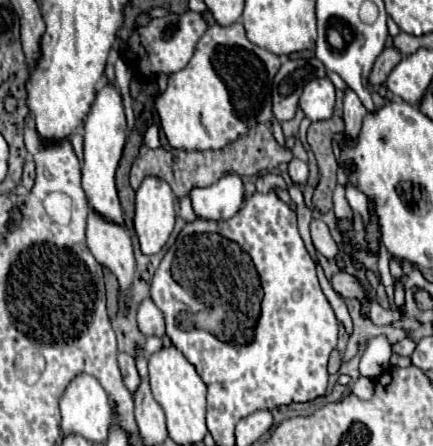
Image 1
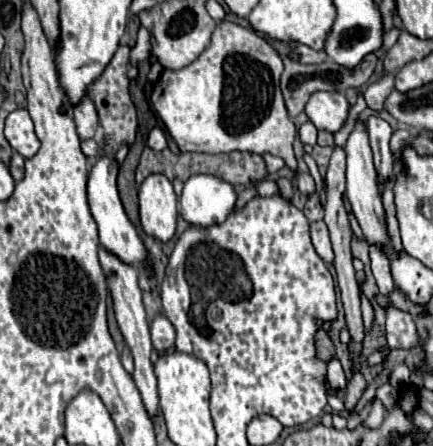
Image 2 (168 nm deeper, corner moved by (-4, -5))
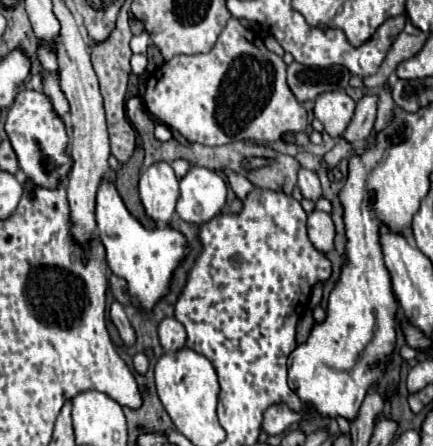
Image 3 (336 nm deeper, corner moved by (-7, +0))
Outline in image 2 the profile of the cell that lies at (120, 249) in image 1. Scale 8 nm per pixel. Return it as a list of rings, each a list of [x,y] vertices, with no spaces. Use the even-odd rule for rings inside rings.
[[[103,246],[99,248],[99,262],[103,266],[105,278],[107,278],[107,286],[111,290],[113,296],[113,310],[115,310],[115,318],[117,324],[125,336],[127,346],[131,348],[131,354],[135,358],[135,372],[133,372],[133,380],[139,388],[139,394],[143,398],[145,410],[149,412],[151,418],[161,414],[159,408],[159,396],[157,396],[157,378],[153,372],[153,364],[151,364],[151,336],[149,336],[149,324],[145,320],[145,308],[143,308],[143,300],[141,300],[141,288],[137,282],[137,268],[135,264],[125,264],[123,260],[119,260],[115,254],[111,254],[109,250],[105,250]]]

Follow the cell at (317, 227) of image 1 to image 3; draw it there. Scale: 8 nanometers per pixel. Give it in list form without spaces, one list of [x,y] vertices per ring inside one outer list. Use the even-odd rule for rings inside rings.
[[[314,209],[308,215],[308,237],[322,253],[328,253],[334,247],[334,223],[328,213]]]

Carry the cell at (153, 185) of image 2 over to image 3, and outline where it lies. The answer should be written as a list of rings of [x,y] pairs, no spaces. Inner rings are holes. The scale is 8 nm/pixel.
[[[164,161],[150,165],[140,175],[140,201],[154,221],[168,223],[178,197],[178,179],[172,167]]]

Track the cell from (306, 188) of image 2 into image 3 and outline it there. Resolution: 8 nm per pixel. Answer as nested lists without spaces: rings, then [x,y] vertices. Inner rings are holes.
[[[300,169],[298,173],[298,187],[302,191],[302,197],[304,199],[312,199],[312,201],[318,201],[322,197],[322,189],[320,189],[320,181],[316,177],[314,171],[308,171],[308,169]]]

